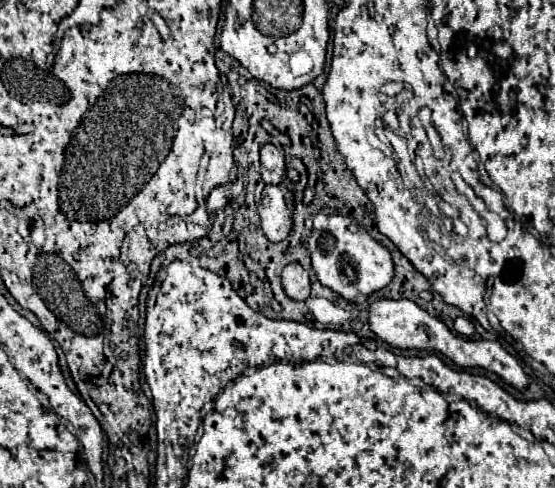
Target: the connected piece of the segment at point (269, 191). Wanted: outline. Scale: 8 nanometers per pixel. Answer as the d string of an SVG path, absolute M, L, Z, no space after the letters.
M265 186L259 216L261 216L261 230L271 242L281 242L289 236L291 212L285 204L285 192L281 186Z

